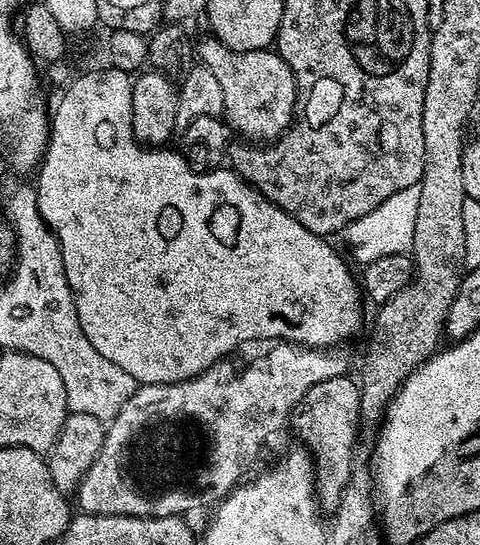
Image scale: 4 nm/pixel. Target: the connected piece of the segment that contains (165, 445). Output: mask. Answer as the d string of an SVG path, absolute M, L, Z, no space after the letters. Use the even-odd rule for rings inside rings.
M274 339L267 344L265 351L256 351L253 355L248 355L245 359L237 357L225 357L219 359L213 367L206 369L201 375L196 375L186 381L177 383L145 383L137 386L132 395L122 405L120 412L110 420L104 433L104 444L102 453L90 465L86 477L82 477L80 488L75 493L75 498L80 499L79 510L86 515L133 515L134 517L170 517L178 515L187 516L187 511L195 509L199 503L204 503L207 499L211 501L219 500L228 494L233 487L237 486L245 478L244 470L256 459L256 454L260 451L260 446L275 433L281 426L287 424L288 416L292 414L294 405L306 395L306 389L314 389L318 381L326 381L330 377L348 375L348 355L344 349L325 349L323 347L302 347L299 343L287 343L285 339ZM176 466L178 470L184 471L187 467L192 467L192 483L168 483L168 467Z

